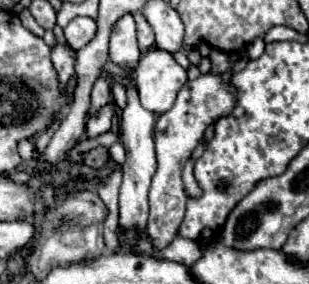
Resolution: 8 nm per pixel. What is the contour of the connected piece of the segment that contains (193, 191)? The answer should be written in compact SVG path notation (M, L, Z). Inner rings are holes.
M190 158L186 164L184 164L184 172L182 172L182 180L184 180L184 190L190 198L198 198L202 194L202 190L198 188L196 180L194 180L194 174L192 174L192 168L194 168L194 160Z

